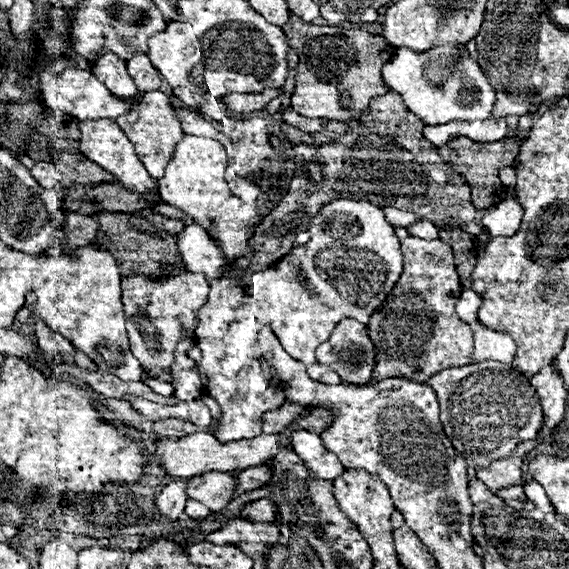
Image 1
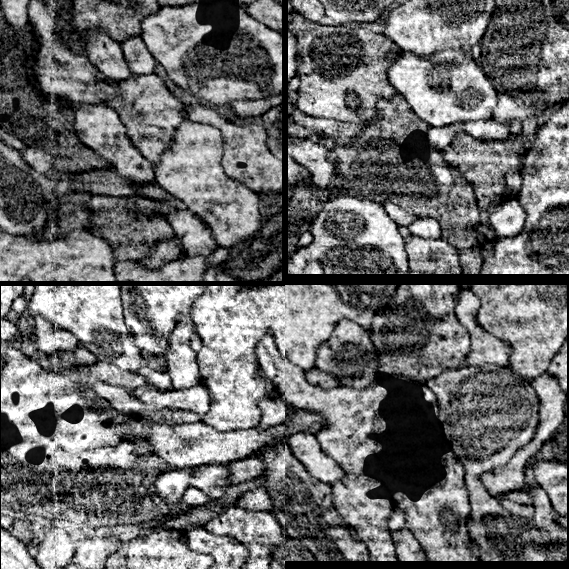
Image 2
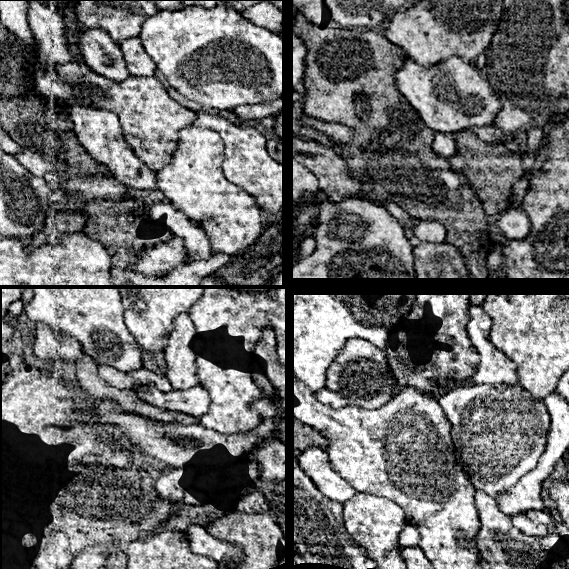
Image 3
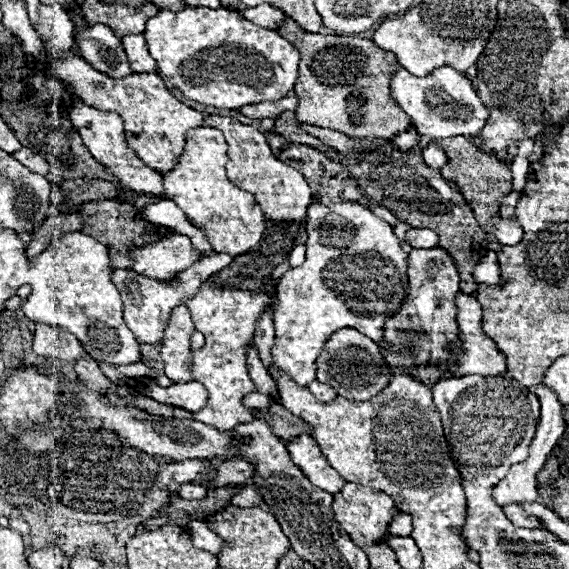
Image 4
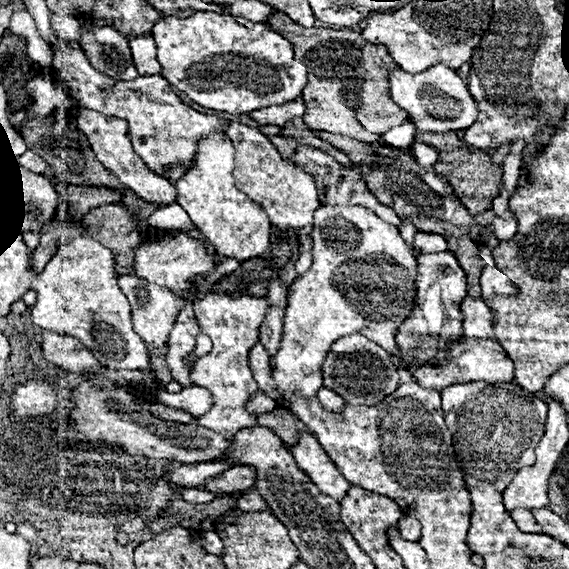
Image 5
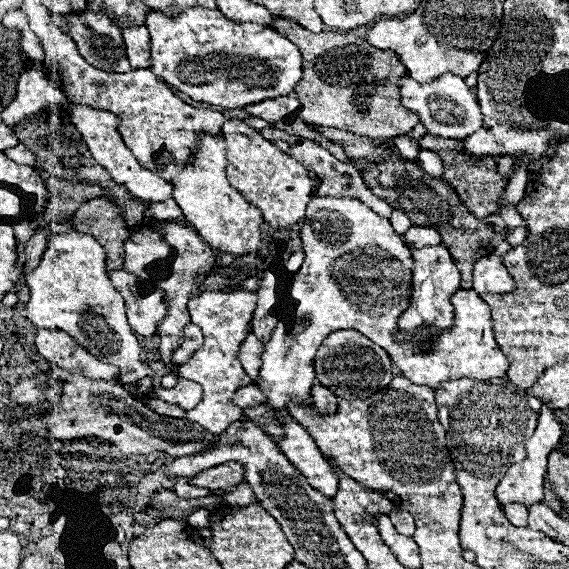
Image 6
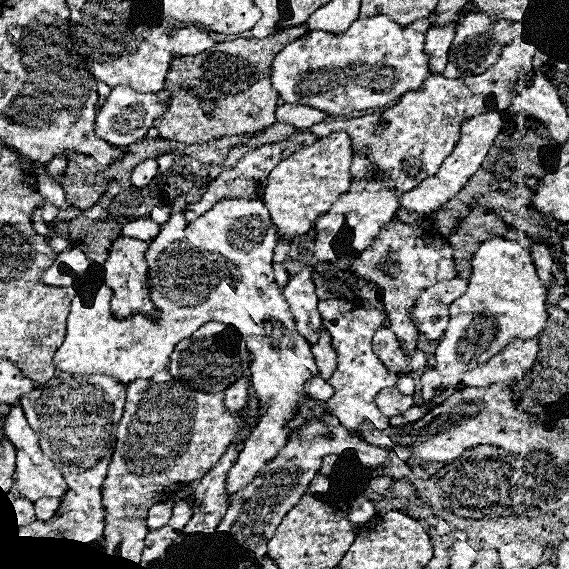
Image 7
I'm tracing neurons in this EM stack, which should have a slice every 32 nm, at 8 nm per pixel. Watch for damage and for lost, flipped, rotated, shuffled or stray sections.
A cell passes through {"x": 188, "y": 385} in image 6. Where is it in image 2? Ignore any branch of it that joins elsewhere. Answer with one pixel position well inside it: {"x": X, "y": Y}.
{"x": 197, "y": 400}

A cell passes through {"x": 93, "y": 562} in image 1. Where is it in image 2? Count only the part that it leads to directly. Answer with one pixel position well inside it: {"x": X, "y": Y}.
{"x": 92, "y": 555}

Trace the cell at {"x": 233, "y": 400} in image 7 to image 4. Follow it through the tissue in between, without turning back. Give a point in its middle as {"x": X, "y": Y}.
{"x": 324, "y": 393}

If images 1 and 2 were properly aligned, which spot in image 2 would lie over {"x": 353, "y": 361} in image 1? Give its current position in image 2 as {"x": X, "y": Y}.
{"x": 352, "y": 363}

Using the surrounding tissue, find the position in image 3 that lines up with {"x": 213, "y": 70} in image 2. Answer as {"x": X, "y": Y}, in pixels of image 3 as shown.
{"x": 213, "y": 74}

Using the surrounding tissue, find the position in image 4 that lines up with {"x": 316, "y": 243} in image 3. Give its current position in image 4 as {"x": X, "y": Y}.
{"x": 308, "y": 250}

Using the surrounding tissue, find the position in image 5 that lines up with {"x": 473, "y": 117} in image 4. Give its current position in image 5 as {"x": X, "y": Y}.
{"x": 466, "y": 112}

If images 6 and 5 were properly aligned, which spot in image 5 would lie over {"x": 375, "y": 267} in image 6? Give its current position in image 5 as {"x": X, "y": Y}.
{"x": 382, "y": 272}

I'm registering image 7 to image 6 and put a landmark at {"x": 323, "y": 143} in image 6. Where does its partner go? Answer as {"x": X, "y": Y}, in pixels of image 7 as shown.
{"x": 251, "y": 150}

